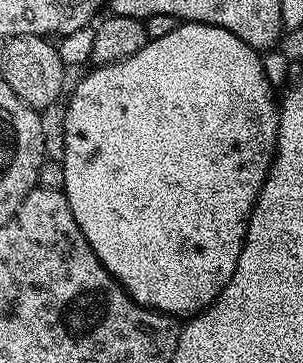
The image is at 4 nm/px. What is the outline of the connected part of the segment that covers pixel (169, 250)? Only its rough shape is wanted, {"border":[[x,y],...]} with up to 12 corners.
{"border":[[178,23],[94,67],[63,191],[136,304],[239,262],[279,104],[258,49]]}

